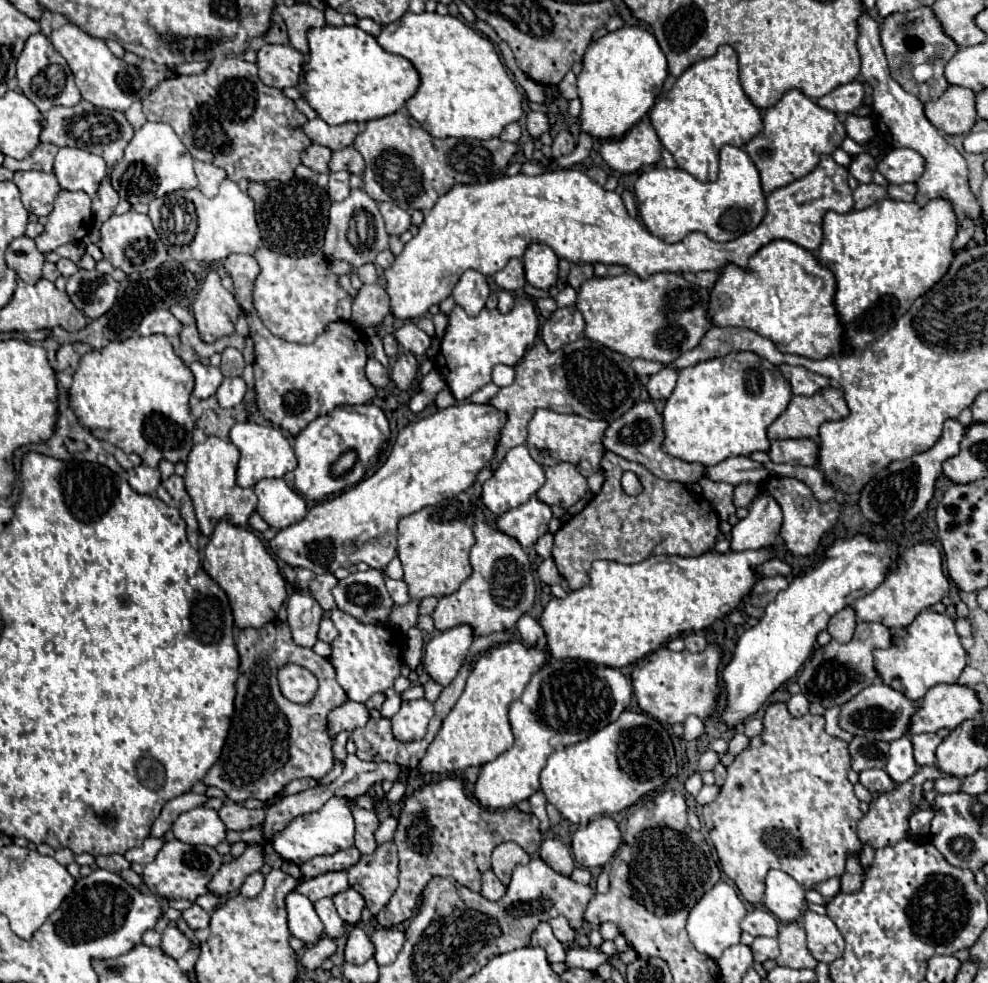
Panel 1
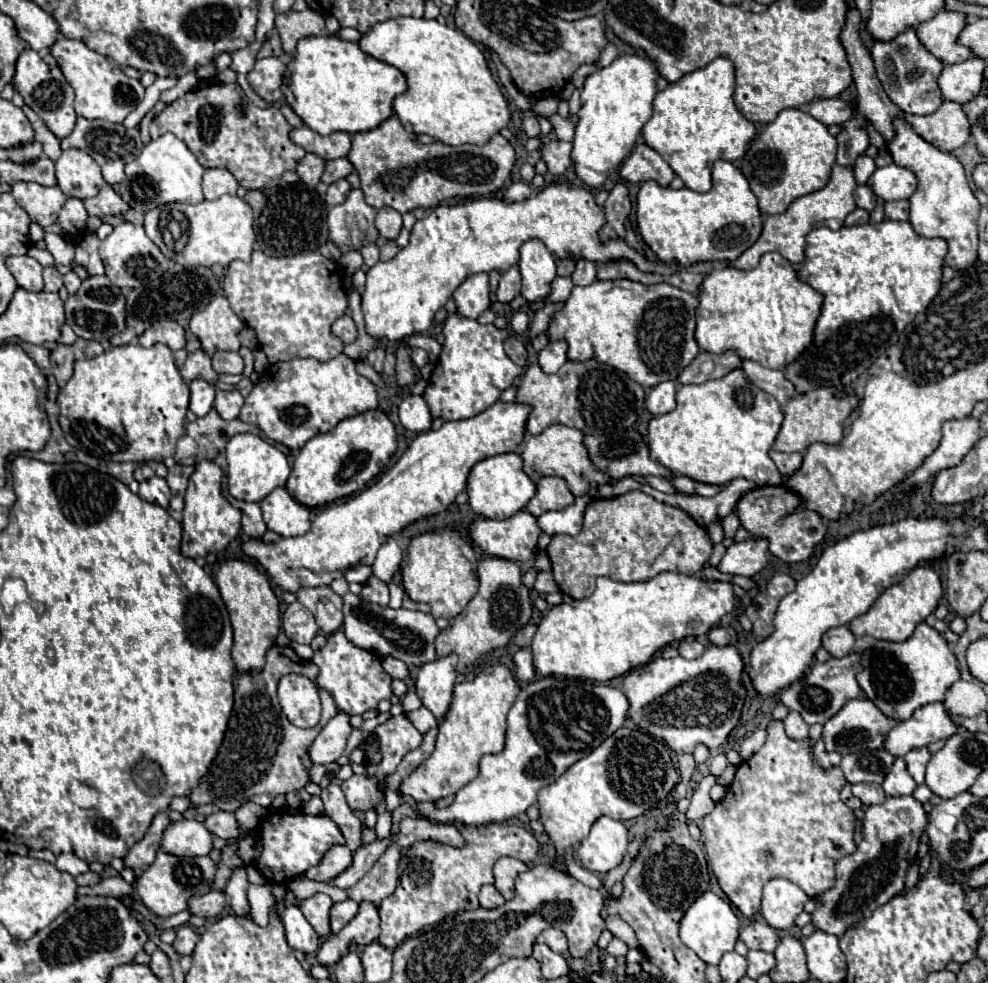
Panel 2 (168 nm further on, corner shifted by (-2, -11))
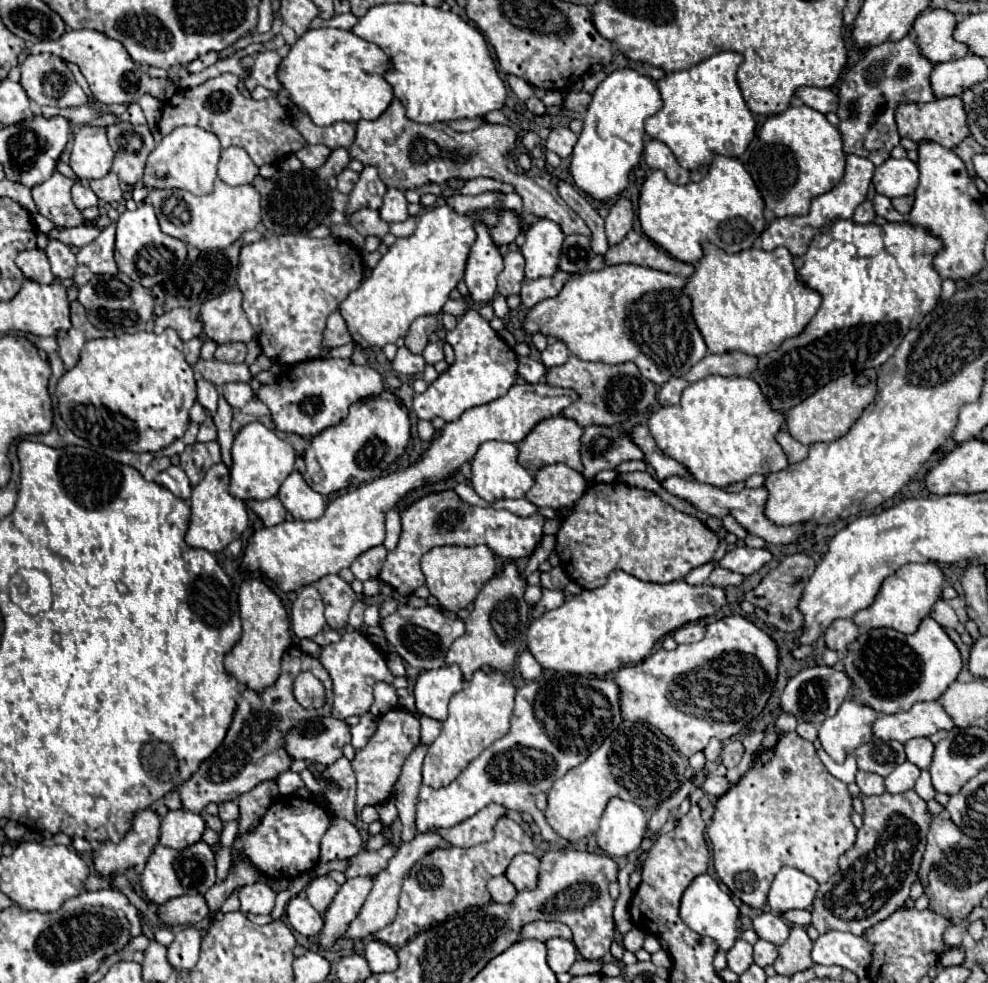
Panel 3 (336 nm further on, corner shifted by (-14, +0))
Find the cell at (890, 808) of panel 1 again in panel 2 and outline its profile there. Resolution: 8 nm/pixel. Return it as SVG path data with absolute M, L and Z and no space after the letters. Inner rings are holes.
M888 797L880 805L866 807L862 841L856 851L836 863L836 885L816 899L812 913L814 929L830 935L844 935L848 927L854 927L860 919L866 919L876 907L888 903L904 889L904 879L910 861L914 859L920 843L920 835L928 825L928 817L914 797Z

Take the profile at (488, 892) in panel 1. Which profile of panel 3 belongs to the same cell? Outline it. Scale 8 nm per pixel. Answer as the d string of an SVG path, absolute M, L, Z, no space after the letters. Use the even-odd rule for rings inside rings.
M506 876L490 878L488 880L488 892L492 894L492 900L500 902L500 904L510 904L514 900L514 896L518 894L516 888L512 888L512 884Z

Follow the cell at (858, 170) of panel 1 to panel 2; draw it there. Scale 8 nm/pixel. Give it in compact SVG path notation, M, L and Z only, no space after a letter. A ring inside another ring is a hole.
M860 185L856 189L854 197L856 197L856 207L860 207L860 209L872 211L876 207L876 195L872 193L872 189L868 185Z

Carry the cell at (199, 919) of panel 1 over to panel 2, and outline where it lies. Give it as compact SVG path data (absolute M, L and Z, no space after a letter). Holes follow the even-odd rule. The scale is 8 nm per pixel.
M182 925L182 927L176 929L176 939L174 939L172 947L176 949L178 955L182 955L182 957L184 957L184 955L192 955L196 943L198 943L198 935L194 933L192 927Z

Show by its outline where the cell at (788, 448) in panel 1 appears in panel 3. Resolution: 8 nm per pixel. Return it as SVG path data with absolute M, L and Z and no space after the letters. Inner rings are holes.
M780 430L778 436L776 436L776 440L778 440L778 444L782 446L782 450L786 452L790 464L800 462L800 460L804 460L804 458L808 456L808 446L800 444L798 440L794 440L786 430Z

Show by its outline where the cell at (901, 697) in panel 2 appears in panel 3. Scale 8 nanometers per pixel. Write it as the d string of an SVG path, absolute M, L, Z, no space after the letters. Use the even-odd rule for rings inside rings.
M926 616L920 622L920 628L910 636L890 628L862 630L848 646L842 666L844 672L852 676L854 688L858 688L858 702L868 704L882 714L896 714L912 708L916 702L938 700L958 678L962 656L946 630L932 616Z

